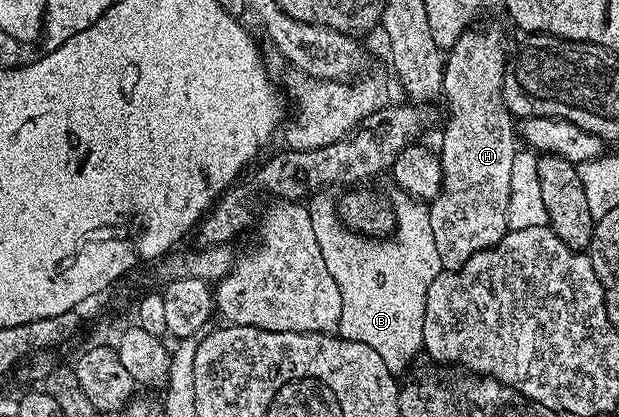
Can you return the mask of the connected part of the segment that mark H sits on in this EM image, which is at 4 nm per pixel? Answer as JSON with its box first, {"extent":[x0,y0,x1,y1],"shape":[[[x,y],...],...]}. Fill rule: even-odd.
{"extent":[428,24,519,270],"shape":[[[474,24],[461,33],[445,57],[441,92],[444,100],[449,100],[449,122],[445,125],[445,134],[441,137],[441,151],[439,150],[442,167],[441,190],[431,201],[428,210],[435,251],[439,251],[439,259],[446,270],[460,268],[476,252],[491,248],[510,231],[511,163],[515,163],[515,155],[519,151],[519,137],[515,132],[514,118],[501,98],[507,68],[505,41],[499,30],[481,24]]]}

